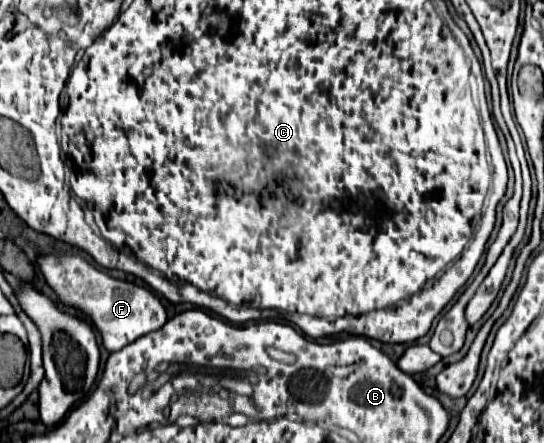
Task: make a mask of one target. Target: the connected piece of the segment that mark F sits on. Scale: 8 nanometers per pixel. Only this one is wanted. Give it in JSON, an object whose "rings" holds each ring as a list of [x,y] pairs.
{"rings":[[[48,255],[40,257],[38,265],[46,277],[46,283],[52,287],[56,301],[88,317],[92,327],[100,333],[102,345],[108,353],[120,351],[122,347],[134,343],[138,337],[156,331],[166,323],[166,311],[156,295],[134,283],[130,285],[128,281],[108,277],[78,255]]]}

